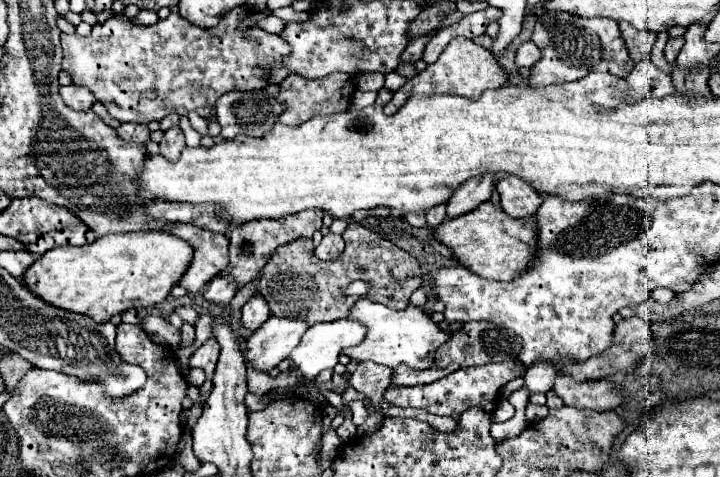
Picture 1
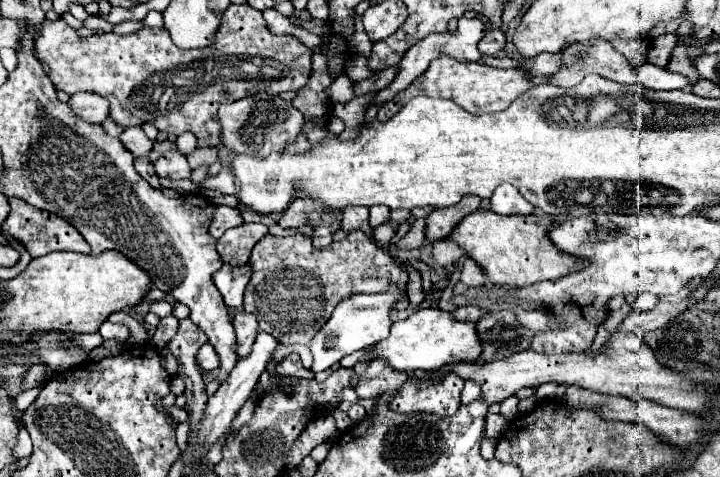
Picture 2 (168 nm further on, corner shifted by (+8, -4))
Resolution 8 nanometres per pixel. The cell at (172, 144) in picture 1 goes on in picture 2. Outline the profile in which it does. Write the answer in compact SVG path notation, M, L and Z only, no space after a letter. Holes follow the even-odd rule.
M174 149L162 153L160 159L156 159L154 169L156 169L158 177L170 177L170 179L190 177L190 165L188 165L186 157Z

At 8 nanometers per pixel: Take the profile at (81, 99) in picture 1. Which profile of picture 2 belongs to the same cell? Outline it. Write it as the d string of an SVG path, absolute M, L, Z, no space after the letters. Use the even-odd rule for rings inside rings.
M74 93L68 105L88 123L102 123L108 117L108 101L96 93Z

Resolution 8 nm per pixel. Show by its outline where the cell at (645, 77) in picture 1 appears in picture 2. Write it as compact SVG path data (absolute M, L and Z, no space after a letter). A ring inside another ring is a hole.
M644 63L636 69L638 79L644 87L652 91L674 91L674 89L686 89L688 79L682 77L680 73L672 73L668 69L656 67L652 63Z

